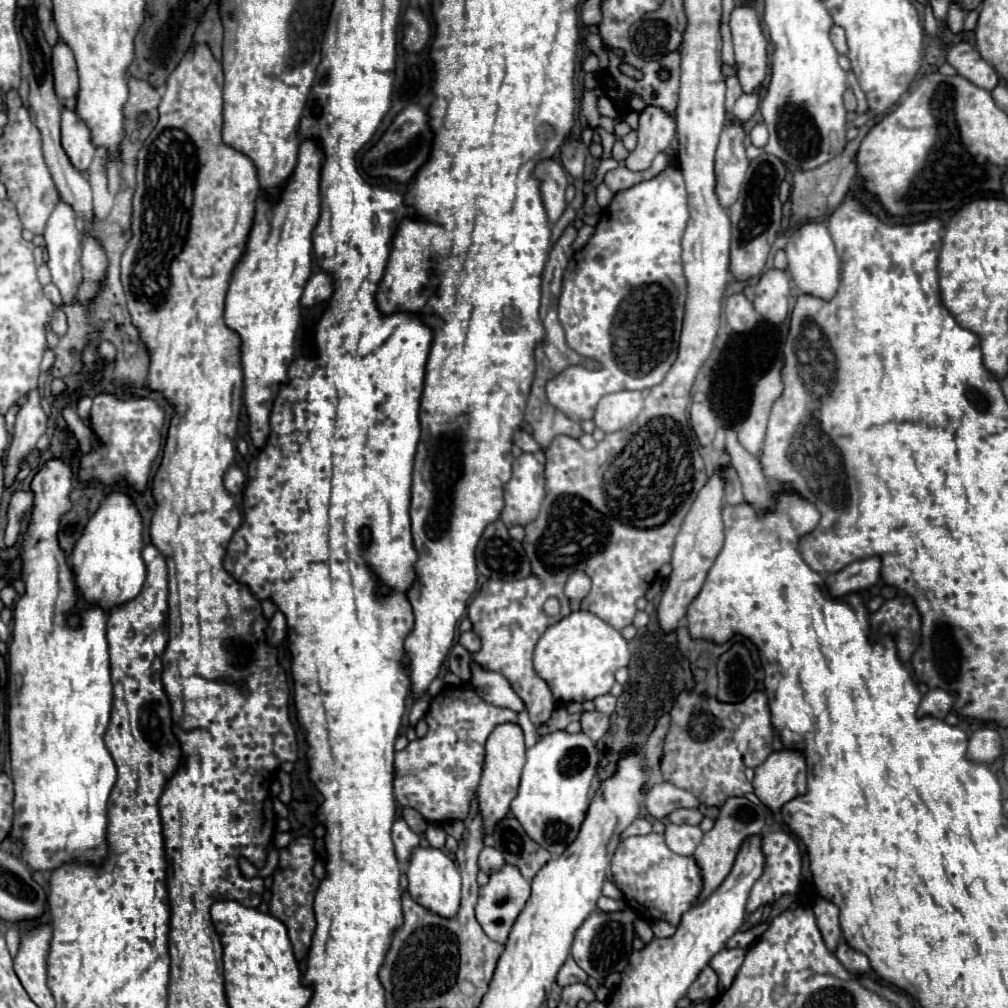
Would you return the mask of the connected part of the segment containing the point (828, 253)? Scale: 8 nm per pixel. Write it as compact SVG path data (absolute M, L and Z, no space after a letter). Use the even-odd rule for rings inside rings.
M827 217L824 221L809 221L801 225L787 241L785 247L789 273L801 293L811 293L821 299L831 299L839 287L839 257L835 251L833 235L827 227Z

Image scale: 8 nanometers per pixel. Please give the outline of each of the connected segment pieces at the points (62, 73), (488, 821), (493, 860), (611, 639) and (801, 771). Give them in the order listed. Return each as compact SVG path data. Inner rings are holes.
M57 41L57 45L53 47L53 75L57 97L73 99L79 91L79 75L73 51L63 41Z
M517 723L497 725L491 731L491 735L487 739L487 745L485 745L485 765L483 765L481 783L479 783L479 789L477 789L479 807L481 807L481 813L483 813L483 821L485 821L485 833L491 833L493 825L509 813L509 803L517 795L523 765L525 765L523 729Z
M483 847L481 853L479 853L479 869L485 871L485 873L491 873L491 871L497 871L501 869L505 863L503 855L499 849L495 847Z
M573 611L559 623L551 625L539 639L533 655L537 675L549 685L553 697L563 703L593 701L611 691L615 671L627 667L629 647L617 629L589 611Z
M797 751L771 753L769 759L755 769L753 789L755 795L777 813L787 801L805 793L807 765Z

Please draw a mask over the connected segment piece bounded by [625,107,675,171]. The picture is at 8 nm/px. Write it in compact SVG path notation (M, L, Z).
M647 107L639 115L637 135L639 143L625 159L625 167L631 171L645 171L651 167L655 155L665 151L675 137L675 119L659 107Z

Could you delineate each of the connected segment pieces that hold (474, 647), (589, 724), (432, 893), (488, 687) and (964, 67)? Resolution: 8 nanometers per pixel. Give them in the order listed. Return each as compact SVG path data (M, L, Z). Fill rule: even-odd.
M467 631L467 633L461 633L459 635L459 643L473 655L473 653L477 653L479 651L479 647L481 647L481 641L479 641L479 637L473 633L473 631Z
M591 711L591 713L583 713L583 717L581 717L581 729L593 739L593 741L597 741L597 739L601 739L605 733L607 733L607 729L609 729L609 715L605 715L605 713L597 713L597 711Z
M415 847L409 865L407 865L407 879L409 879L409 893L411 897L423 905L425 909L441 915L441 917L453 917L459 909L459 899L461 899L461 875L453 859L443 851L435 847Z
M473 663L473 673L471 673L469 683L491 705L509 707L509 709L513 709L517 713L525 707L523 701L519 699L519 695L511 689L509 681L497 671L489 671L489 669L483 669L481 665Z
M957 43L947 51L947 63L957 69L957 73L975 85L993 91L999 85L999 73L979 57L979 51L967 43Z

